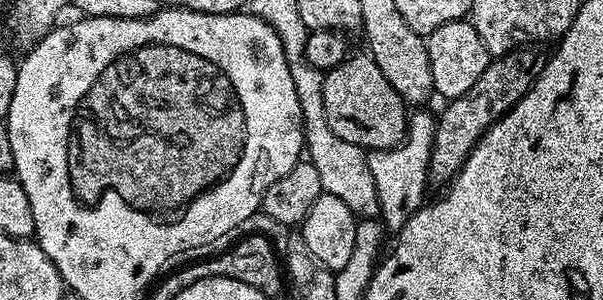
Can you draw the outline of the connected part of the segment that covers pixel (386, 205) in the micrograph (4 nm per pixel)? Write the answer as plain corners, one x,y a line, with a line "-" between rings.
426,110
415,111
418,113
409,117
402,143
395,148
375,148
366,157
368,170
372,170
372,182
376,182
376,198
380,202
378,216
385,231
390,234
397,234
427,199
426,184
430,180
436,120
433,115
430,117
422,111

